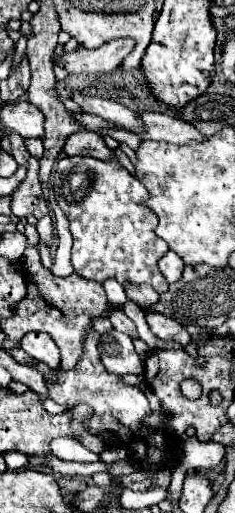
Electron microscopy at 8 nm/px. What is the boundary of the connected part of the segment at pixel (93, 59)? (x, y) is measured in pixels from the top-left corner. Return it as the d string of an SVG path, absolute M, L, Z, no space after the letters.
M116 38L106 44L102 44L98 50L76 50L65 52L64 46L58 44L56 56L64 54L62 64L70 74L74 72L114 72L124 58L132 52L136 42L132 38Z

